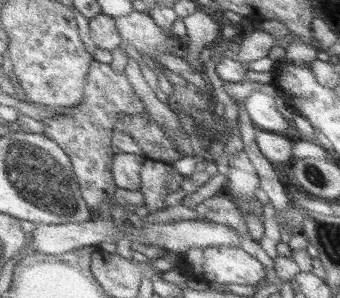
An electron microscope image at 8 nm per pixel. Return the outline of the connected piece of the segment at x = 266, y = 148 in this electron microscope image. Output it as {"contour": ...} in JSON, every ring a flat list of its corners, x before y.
{"contour":[[258,127,257,141,261,150,277,166,281,167,294,161,293,148,295,148,296,137,266,131]]}

